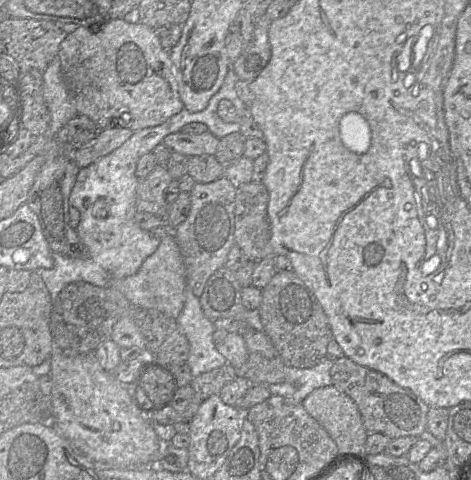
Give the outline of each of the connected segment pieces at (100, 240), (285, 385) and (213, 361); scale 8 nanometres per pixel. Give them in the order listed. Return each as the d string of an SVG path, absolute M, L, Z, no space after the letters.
M230 67L221 88L211 97L204 110L190 112L184 108L158 126L134 131L119 148L79 170L69 197L69 205L78 209L81 215L75 231L85 247L85 256L68 258L53 254L53 267L35 271L40 273L53 300L72 282L85 281L98 287L108 287L112 282L122 281L125 277L136 274L145 259L157 250L160 239L151 235L150 231L141 229L135 221L136 189L139 182L136 175L137 162L140 157L152 152L167 135L181 132L183 126L191 122L204 123L208 131L219 140L239 132L240 122L226 123L217 114L218 103L222 99L230 100L241 117L249 113L248 106L241 101L235 90L238 79Z
M326 357L312 368L285 367L285 380L267 385L272 395L280 395L303 402L315 389L332 385L330 369L335 359Z
M188 287L183 310L176 319L189 342L186 363L190 367L193 378L228 363L215 347L214 322L204 315L199 298Z

